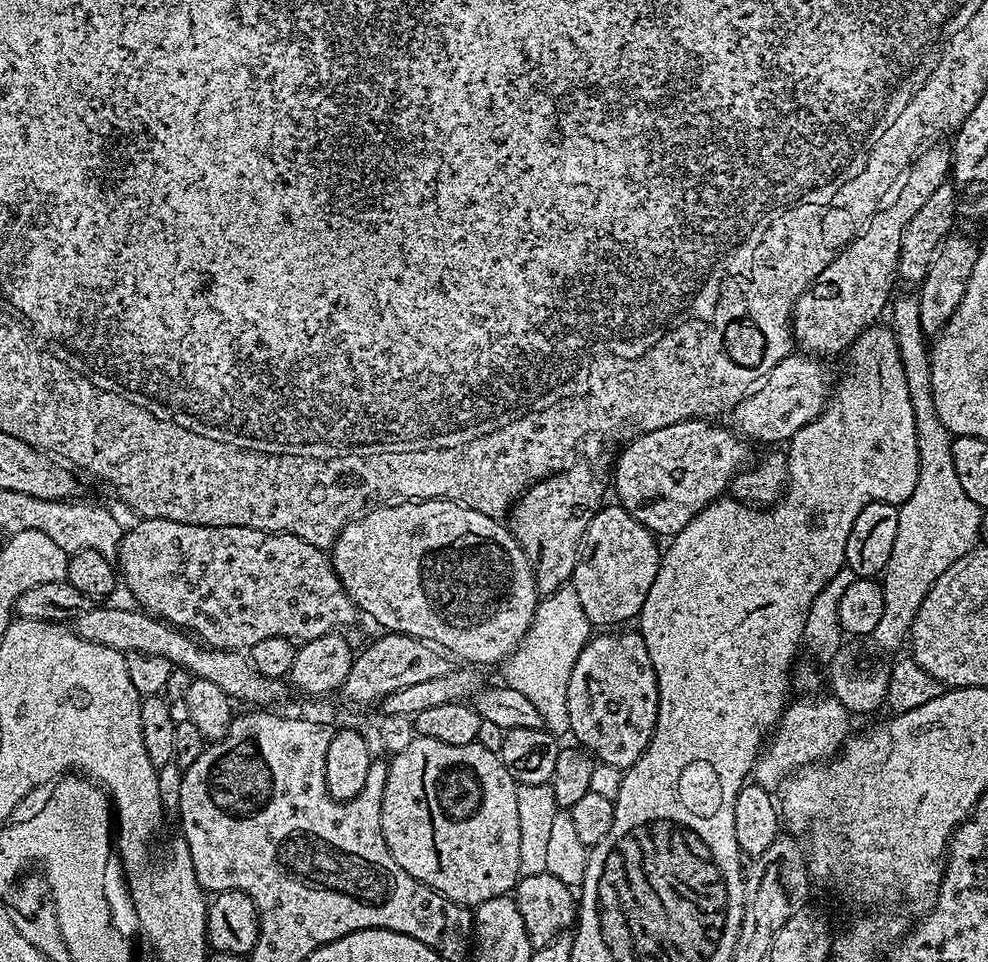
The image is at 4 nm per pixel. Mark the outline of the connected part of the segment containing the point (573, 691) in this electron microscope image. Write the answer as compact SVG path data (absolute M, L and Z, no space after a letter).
M616 630L613 636L593 635L589 639L588 645L582 650L582 654L578 654L578 662L574 662L574 670L570 670L570 686L566 686L566 710L570 714L570 726L568 732L573 736L575 743L579 745L584 752L591 754L599 763L609 764L621 770L627 770L634 762L638 762L638 758L646 750L646 746L650 742L650 738L654 734L654 726L656 725L656 703L658 702L658 690L656 689L656 675L654 674L654 666L650 666L650 654L646 654L646 642L641 638L639 631L620 632L624 630Z

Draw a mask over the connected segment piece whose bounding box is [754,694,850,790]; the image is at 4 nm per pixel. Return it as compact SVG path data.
M820 694L815 698L801 700L804 700L801 704L792 702L784 709L784 715L781 716L780 723L776 725L770 739L767 741L766 750L761 751L760 758L756 761L754 780L763 788L769 790L779 789L780 785L793 772L799 772L800 769L808 767L809 764L818 764L835 757L841 751L845 741L849 739L848 720L850 720L850 713L846 710L846 706L842 706L842 702L836 700L835 696Z

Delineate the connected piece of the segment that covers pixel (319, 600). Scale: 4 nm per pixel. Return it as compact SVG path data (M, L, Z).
M140 518L135 522L137 524L132 529L129 527L121 539L118 568L122 573L123 587L125 584L132 591L133 598L137 600L135 603L141 609L147 610L151 615L181 630L187 630L193 637L203 641L207 647L250 650L254 646L254 642L263 642L264 639L274 638L275 636L285 636L293 642L313 640L327 632L343 629L343 624L350 623L355 616L358 616L358 609L346 594L346 590L334 570L329 553L325 549L310 546L310 542L306 542L294 534L263 532L246 526L222 526L221 528L198 526L197 524L183 524L173 520L163 520L162 518L154 518L153 520Z

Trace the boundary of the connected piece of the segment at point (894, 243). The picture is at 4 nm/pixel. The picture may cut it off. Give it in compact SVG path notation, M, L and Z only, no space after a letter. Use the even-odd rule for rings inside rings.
M925 147L917 155L891 199L877 208L858 235L844 246L830 266L822 270L822 274L818 274L812 286L797 298L792 308L792 338L803 355L829 358L835 352L843 353L865 329L879 321L876 319L883 312L885 315L894 296L892 283L898 280L902 234L910 218L918 214L919 208L930 199L930 194L934 194L934 190L938 190L938 186L946 183L950 176L951 147L932 147Z

